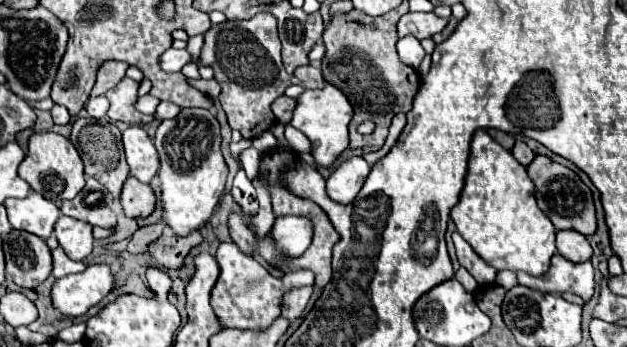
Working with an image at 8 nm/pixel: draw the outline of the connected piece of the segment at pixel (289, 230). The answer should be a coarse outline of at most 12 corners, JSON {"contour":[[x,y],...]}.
{"contour":[[279,216],[271,228],[277,262],[299,258],[313,240],[313,224]]}

